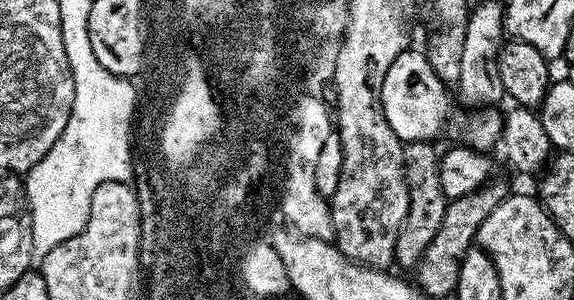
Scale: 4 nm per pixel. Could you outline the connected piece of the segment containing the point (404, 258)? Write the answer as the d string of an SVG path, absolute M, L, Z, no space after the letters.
M414 140L404 144L402 154L404 181L408 187L408 213L402 222L402 230L398 230L395 263L408 270L415 269L424 257L426 246L434 242L434 234L438 234L438 226L442 226L442 214L448 205L442 184L438 182L438 152L432 147L431 143Z

